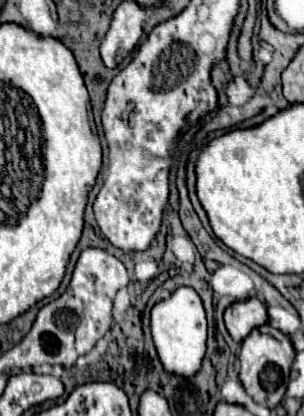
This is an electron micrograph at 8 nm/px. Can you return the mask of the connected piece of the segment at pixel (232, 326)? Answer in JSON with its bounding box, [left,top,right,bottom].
[225,298,267,342]

